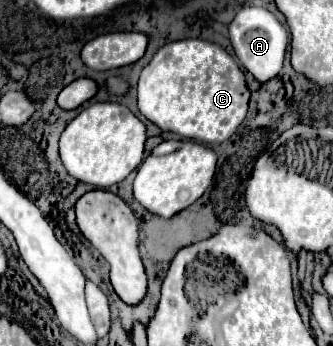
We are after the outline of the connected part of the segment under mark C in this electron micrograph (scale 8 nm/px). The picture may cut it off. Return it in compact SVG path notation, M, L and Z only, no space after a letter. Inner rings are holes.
M187 38L165 44L157 50L153 60L141 70L139 76L139 112L159 126L163 132L175 132L181 138L205 142L205 144L221 144L225 142L237 126L245 120L249 108L249 88L245 84L245 76L237 62L215 42L201 40L201 38Z

